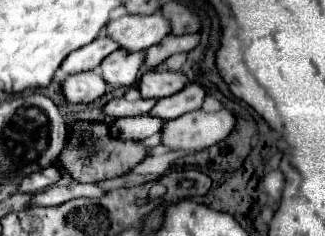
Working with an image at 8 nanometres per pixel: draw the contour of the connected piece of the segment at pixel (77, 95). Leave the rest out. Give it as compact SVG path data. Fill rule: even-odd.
M94 70L66 76L62 82L62 94L68 102L90 104L106 94L106 82L102 82L102 78Z

